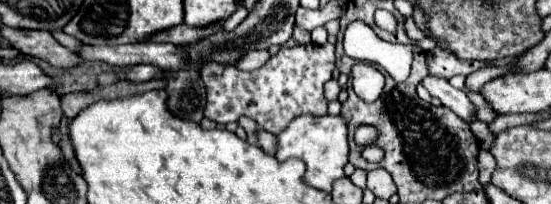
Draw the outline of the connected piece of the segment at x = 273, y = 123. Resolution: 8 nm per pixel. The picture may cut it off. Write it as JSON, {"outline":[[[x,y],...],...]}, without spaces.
{"outline":[[[294,45],[280,47],[280,51],[270,57],[256,71],[240,71],[216,62],[204,63],[200,76],[206,87],[206,109],[204,115],[218,125],[238,121],[240,115],[254,119],[262,129],[278,135],[282,133],[296,115],[324,115],[324,83],[334,71],[334,45]]]}

